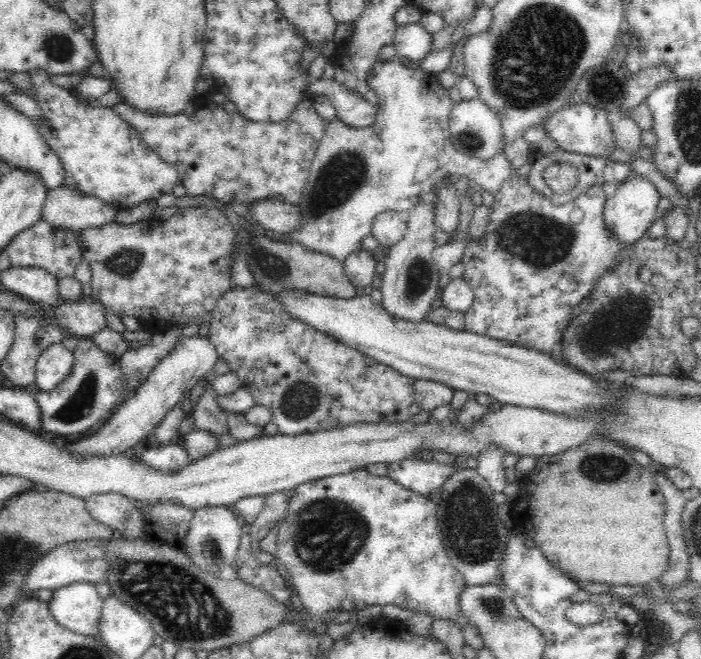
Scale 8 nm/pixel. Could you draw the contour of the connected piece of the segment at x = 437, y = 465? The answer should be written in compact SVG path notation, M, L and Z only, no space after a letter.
M410 457L401 462L387 463L386 476L419 496L428 497L433 490L441 489L446 479L458 471L454 465Z

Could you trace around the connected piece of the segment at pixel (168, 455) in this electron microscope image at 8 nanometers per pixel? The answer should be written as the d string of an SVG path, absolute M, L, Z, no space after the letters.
M150 442L139 458L146 466L158 472L176 472L191 461L184 447L178 443L154 444Z

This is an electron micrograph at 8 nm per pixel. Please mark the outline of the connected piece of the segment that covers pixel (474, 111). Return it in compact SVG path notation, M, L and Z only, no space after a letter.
M479 98L462 99L457 103L453 103L450 112L449 129L450 140L454 148L470 158L489 160L500 155L505 150L500 117Z

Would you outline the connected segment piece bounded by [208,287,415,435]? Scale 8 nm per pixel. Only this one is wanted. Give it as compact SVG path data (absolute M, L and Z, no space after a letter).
M232 287L216 303L212 310L212 320L209 321L209 339L214 344L214 348L219 358L224 358L229 364L230 371L235 372L241 382L241 387L246 389L255 400L255 404L265 406L272 411L272 421L278 426L278 433L287 435L299 435L316 431L328 430L334 427L346 426L356 423L379 423L380 421L398 422L407 421L411 418L410 406L415 402L415 388L412 377L404 376L401 372L394 370L380 361L376 361L359 350L350 348L348 345L336 340L333 336L325 332L316 330L308 326L305 322L292 318L283 308L276 298L262 291L252 288Z

